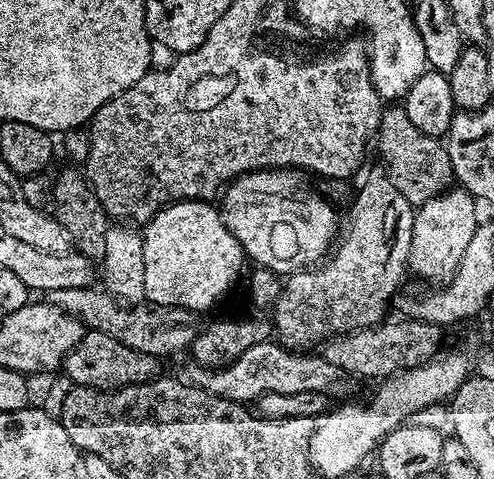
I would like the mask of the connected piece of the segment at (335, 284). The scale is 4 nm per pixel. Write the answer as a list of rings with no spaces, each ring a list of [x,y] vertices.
[[[380,173],[371,175],[369,182],[362,184],[361,195],[354,200],[349,212],[349,231],[345,239],[343,234],[336,243],[335,252],[330,253],[316,268],[298,270],[284,279],[279,296],[271,307],[271,321],[276,341],[285,349],[305,352],[313,348],[309,346],[316,342],[325,344],[342,334],[367,330],[370,326],[380,326],[386,321],[389,301],[409,270],[415,207],[409,203],[407,196],[403,196],[403,192],[399,192],[399,188],[395,188],[388,173]]]

